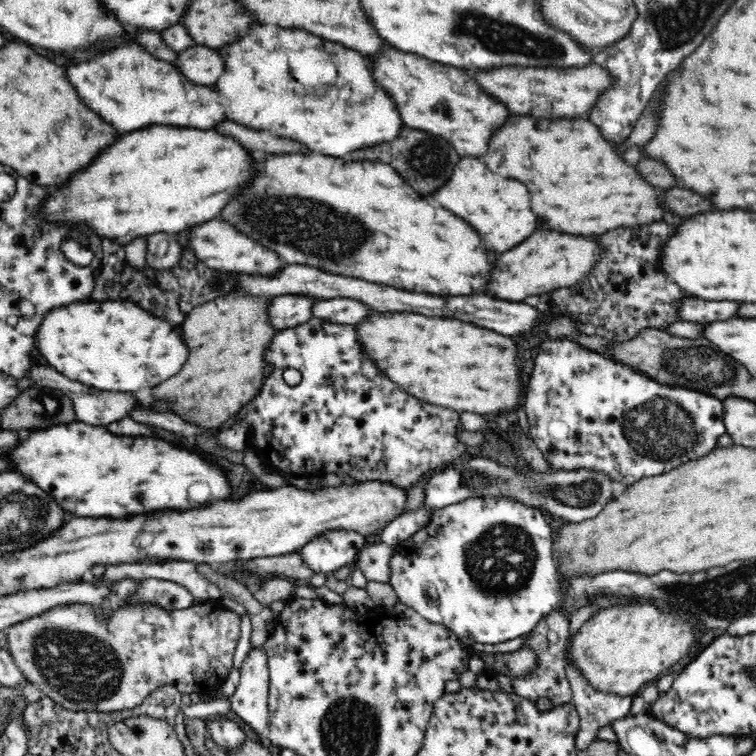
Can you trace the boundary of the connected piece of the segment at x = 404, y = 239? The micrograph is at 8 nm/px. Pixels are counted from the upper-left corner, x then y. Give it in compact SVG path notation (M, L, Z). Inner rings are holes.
M292 154L292 156L270 156L264 162L260 162L260 170L262 176L256 180L254 188L250 192L246 192L244 196L240 196L238 200L234 200L226 210L224 216L228 222L232 222L236 228L240 228L240 232L244 232L248 238L254 238L258 244L272 248L282 262L286 262L288 266L310 266L310 268L318 268L326 274L338 274L338 276L346 276L346 278L360 278L364 282L372 282L372 284L380 284L380 286L392 286L398 290L406 290L406 292L414 292L414 294L438 294L438 296L472 296L472 294L484 294L484 290L480 290L480 286L484 286L484 278L488 278L488 262L492 262L492 254L484 254L484 250L480 250L480 242L476 242L476 234L472 234L472 230L468 230L468 226L464 226L464 222L460 222L460 218L452 218L452 214L448 214L448 210L444 210L442 206L432 206L426 198L422 198L410 184L406 184L406 180L402 180L402 176L394 170L394 166L388 166L384 162L344 162L340 158L332 158L332 156L300 156L300 154Z

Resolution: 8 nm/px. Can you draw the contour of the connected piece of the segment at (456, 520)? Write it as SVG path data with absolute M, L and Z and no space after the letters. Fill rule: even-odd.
M474 496L460 504L446 506L444 510L434 510L426 526L392 550L388 584L404 606L416 610L428 622L448 628L458 638L498 644L526 636L564 602L560 592L562 582L552 554L552 528L540 510L512 498Z

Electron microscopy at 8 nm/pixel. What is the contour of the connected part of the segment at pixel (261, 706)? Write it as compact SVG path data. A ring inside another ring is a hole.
M252 646L240 668L240 684L230 698L232 708L256 732L266 734L270 724L270 668L264 646Z

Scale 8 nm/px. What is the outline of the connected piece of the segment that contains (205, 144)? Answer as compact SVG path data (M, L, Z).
M150 126L148 130L136 130L114 142L114 146L108 146L108 150L104 148L98 154L100 158L96 162L92 160L92 166L86 172L78 174L76 180L66 182L68 186L64 184L56 188L58 192L52 192L50 202L44 204L48 208L42 210L42 214L46 212L46 216L50 214L54 218L42 220L56 222L56 218L66 218L70 222L86 222L100 238L114 240L122 246L126 246L132 238L150 236L156 232L174 236L204 222L222 220L216 218L216 214L224 210L224 202L232 198L232 190L236 190L240 182L248 182L248 154L254 152L244 148L236 138L222 136L216 130L190 130L172 126Z

